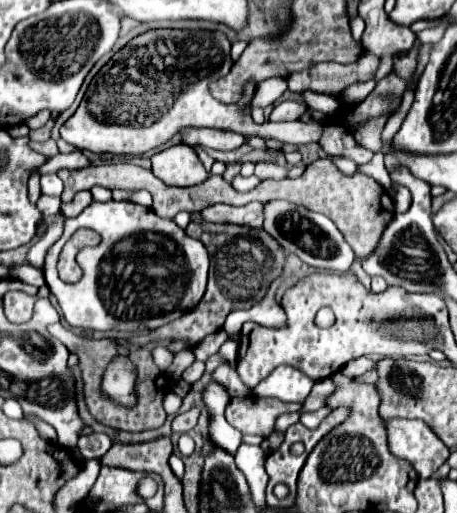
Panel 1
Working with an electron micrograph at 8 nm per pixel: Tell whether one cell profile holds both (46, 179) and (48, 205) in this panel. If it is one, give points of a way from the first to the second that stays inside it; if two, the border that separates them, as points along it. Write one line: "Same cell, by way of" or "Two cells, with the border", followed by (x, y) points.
Two cells, with the border (42, 193), (51, 196), (62, 197)

